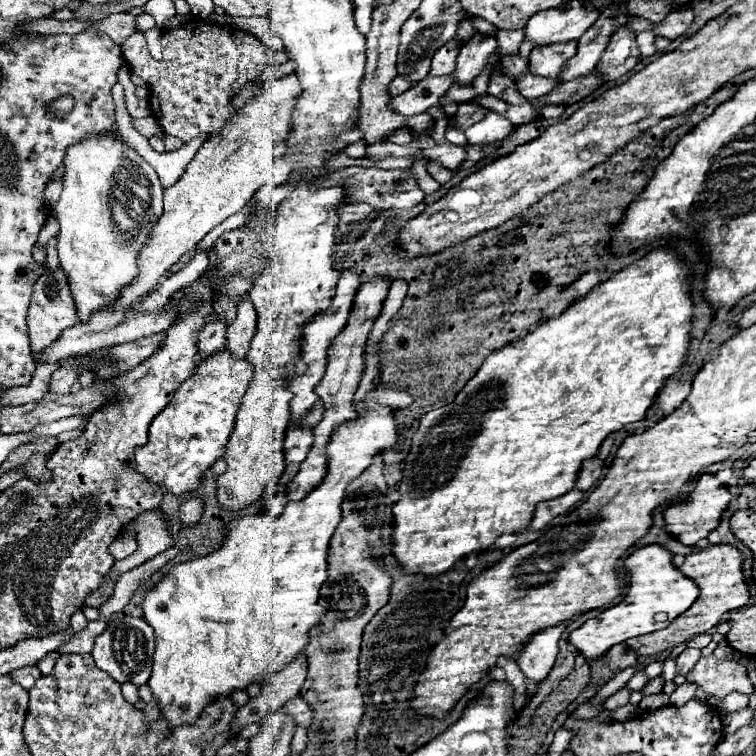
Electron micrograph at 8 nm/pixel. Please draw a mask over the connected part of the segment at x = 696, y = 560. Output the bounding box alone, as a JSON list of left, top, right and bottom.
[625,544,749,656]

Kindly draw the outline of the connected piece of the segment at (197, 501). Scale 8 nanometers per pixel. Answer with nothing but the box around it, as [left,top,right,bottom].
[179,496,203,526]

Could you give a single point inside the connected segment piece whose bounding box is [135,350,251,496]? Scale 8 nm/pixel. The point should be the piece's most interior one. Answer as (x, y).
(190, 434)

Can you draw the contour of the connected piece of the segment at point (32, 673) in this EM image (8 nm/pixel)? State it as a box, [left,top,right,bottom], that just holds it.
[9,666,41,690]

